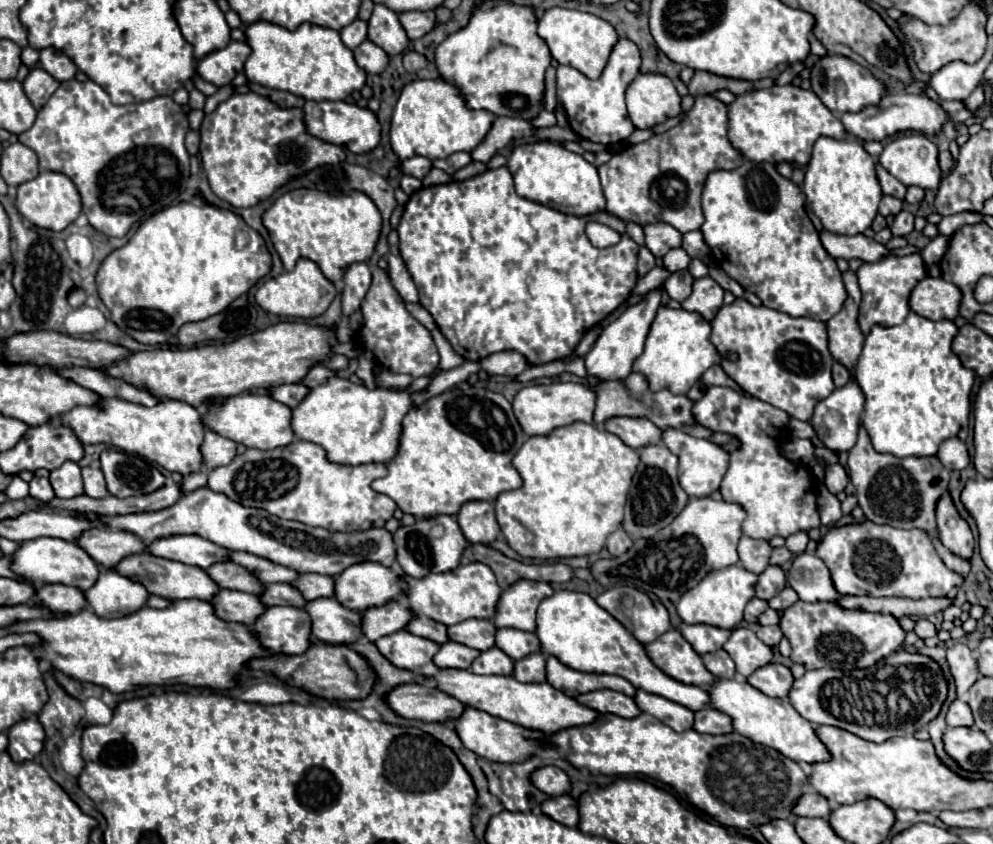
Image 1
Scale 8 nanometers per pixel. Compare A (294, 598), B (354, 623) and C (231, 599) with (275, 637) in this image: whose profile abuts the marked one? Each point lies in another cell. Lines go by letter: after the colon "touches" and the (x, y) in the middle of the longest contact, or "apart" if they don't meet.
A: touches (286, 606)
B: touches (311, 623)
C: touches (258, 617)

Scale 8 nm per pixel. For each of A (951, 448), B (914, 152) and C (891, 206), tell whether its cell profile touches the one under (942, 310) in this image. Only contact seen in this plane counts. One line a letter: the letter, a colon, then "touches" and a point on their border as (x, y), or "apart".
A: apart
B: apart
C: apart

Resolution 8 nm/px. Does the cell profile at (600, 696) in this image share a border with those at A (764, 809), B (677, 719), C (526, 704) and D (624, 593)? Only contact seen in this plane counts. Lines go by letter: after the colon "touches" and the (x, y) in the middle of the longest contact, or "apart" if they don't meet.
A: touches (619, 715)
B: touches (637, 705)
C: touches (586, 705)
D: apart

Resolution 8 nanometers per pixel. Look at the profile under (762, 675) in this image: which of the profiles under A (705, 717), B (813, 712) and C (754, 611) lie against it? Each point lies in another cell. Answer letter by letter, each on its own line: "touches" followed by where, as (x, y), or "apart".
A: apart
B: touches (790, 689)
C: apart

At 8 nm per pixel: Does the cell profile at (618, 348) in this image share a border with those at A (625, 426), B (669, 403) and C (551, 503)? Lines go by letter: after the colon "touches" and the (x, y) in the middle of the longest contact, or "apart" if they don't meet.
A: apart
B: touches (617, 378)
C: apart

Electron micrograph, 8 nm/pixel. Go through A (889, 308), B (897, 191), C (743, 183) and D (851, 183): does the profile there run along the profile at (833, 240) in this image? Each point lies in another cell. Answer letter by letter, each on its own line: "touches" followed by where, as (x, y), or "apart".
A: touches (877, 260)
B: apart
C: touches (824, 247)
D: touches (842, 234)

